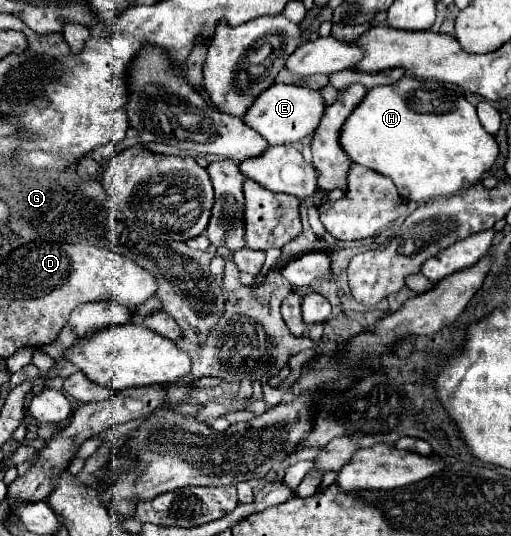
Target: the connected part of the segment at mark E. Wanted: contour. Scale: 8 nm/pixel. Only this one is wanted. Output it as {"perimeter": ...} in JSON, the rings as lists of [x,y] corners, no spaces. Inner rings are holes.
{"perimeter":[[[274,85],[262,91],[250,109],[244,113],[244,123],[258,131],[270,145],[290,145],[308,137],[320,123],[324,113],[324,101],[318,91],[300,85]]]}

